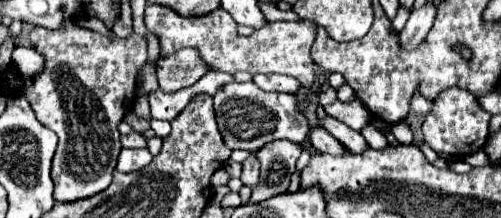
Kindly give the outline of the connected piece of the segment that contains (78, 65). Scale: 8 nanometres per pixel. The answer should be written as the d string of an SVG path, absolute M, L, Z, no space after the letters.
M67 16L59 30L35 26L29 38L33 48L45 58L45 66L39 74L33 76L33 84L25 96L31 102L37 120L59 136L59 146L51 168L51 178L55 182L55 200L73 202L93 196L111 184L111 174L123 148L119 142L117 126L133 106L139 70L147 62L147 42L139 34L131 34L129 38L119 38L117 34L103 36L95 30L79 26L73 16Z

